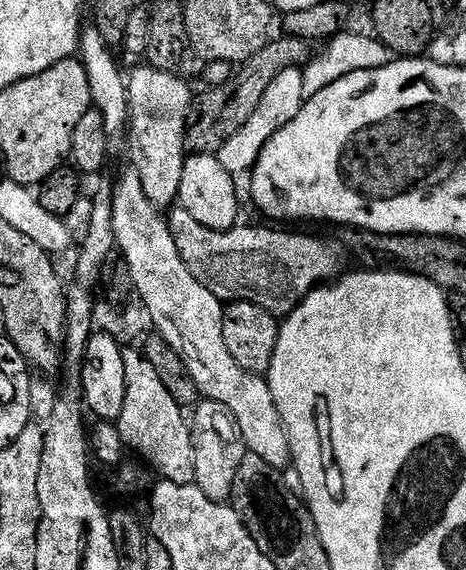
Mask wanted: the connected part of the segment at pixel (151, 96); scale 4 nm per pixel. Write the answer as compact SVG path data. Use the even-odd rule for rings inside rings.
M141 64L127 77L129 163L140 177L145 196L161 210L171 209L177 203L183 175L185 134L194 99L194 92L185 82L179 75L154 69L147 64Z

